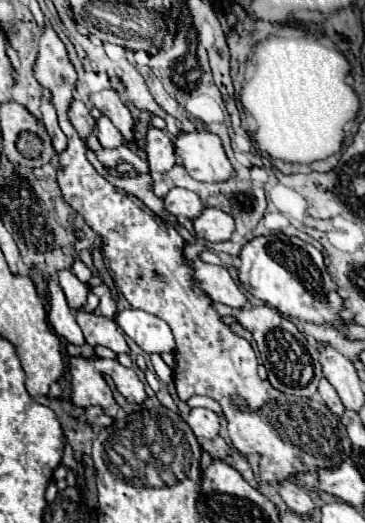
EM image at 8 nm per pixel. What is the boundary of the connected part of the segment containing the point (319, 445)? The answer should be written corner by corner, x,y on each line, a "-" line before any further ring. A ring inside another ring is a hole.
47,24
39,42
39,56
35,62
35,78
37,82
51,92
51,102
57,110
59,116
59,126
67,136
67,148
59,156
59,170
57,170
57,182
61,186
63,198
67,204
79,212
85,222
91,226
93,232
97,232
103,240
103,254
109,260
109,266
115,274
115,284
127,298
127,302
143,312
149,312
161,320
165,320
175,336
177,350
175,350
175,388
177,396
181,400
187,400
193,394
199,396
209,396
217,400
223,408
223,416
229,424
229,438
233,446
239,452
257,452
261,454
261,478
269,484
275,484
283,478
297,478
301,484
307,488
315,490
317,486
317,468
319,466
337,466
343,460
343,446
337,434
339,420
329,412
329,408
313,398
299,398
299,396
287,396
275,390
267,380
261,380
257,376
257,358
251,348
251,344
233,334
229,326
225,326
219,318
219,314
213,310
211,298
193,282
191,278
191,268
181,262
183,246
185,240
177,234
175,228
171,228
163,218
159,218
155,212
151,212
139,198
127,194
123,188
117,188
111,184
107,178
103,178
87,160
85,156
85,142
79,138
71,122
67,120
67,108
73,98
73,88
75,88
75,68
71,66
63,42
57,38
55,30

